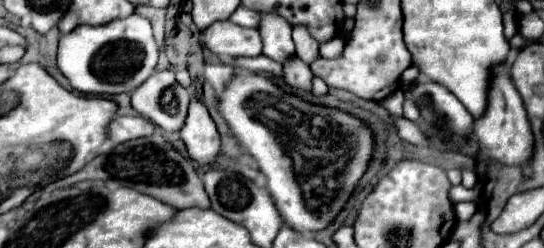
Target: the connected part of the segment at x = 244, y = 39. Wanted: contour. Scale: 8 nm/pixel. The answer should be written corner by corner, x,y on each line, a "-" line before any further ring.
224,20
210,24
210,28
200,34
204,46
220,58
262,54
262,40
256,28
242,28
230,20

